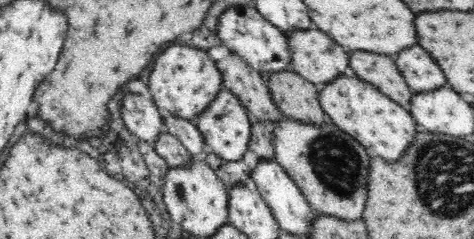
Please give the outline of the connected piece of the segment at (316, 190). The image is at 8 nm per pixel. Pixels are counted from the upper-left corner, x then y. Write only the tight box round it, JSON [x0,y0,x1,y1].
[272,117,371,220]

